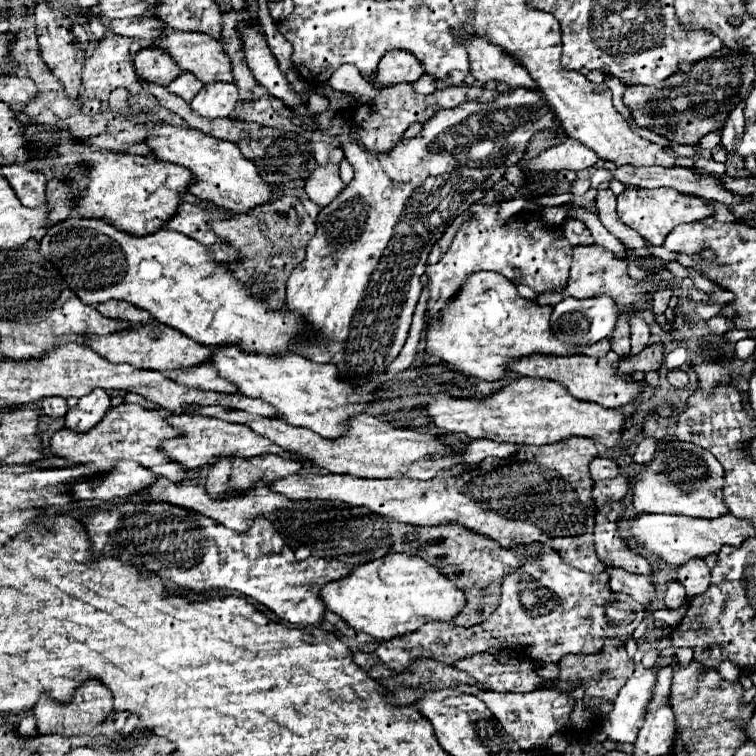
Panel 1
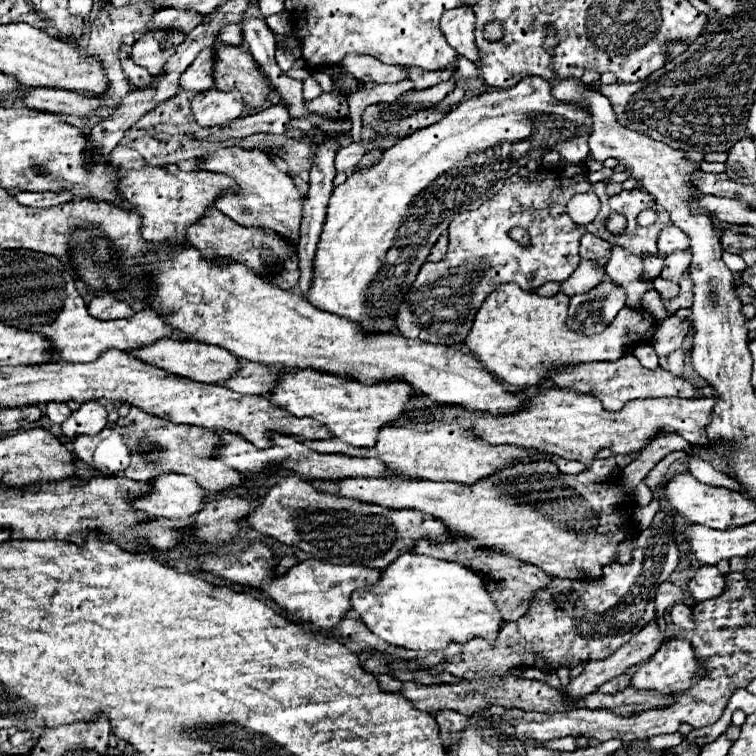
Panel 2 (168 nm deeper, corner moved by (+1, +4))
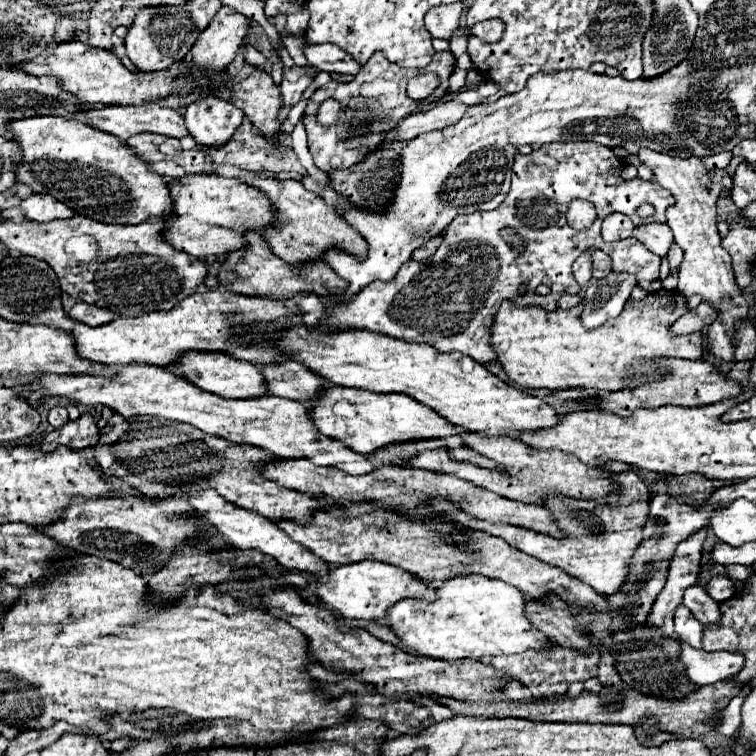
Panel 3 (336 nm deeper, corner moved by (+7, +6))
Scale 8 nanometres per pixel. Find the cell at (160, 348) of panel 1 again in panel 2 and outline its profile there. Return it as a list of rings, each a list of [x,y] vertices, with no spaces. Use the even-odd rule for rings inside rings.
[[[165,338],[165,340],[157,342],[157,344],[147,344],[145,348],[139,348],[139,350],[135,348],[129,354],[133,358],[145,362],[145,364],[153,364],[153,366],[163,368],[167,372],[173,372],[177,376],[191,378],[191,380],[197,380],[197,382],[207,382],[207,384],[217,384],[221,380],[231,378],[237,372],[237,366],[239,366],[237,356],[233,356],[225,348],[203,344],[203,342],[195,342],[195,340],[173,340],[173,338]]]

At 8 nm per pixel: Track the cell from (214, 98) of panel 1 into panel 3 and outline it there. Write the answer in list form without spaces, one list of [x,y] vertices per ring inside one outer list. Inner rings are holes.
[[[205,98],[187,106],[183,118],[187,132],[199,146],[227,144],[243,122],[243,110],[221,98]]]

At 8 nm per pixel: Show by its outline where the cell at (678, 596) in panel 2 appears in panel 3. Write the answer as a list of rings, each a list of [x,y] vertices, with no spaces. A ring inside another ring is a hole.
[[[691,586],[685,590],[683,604],[691,610],[691,614],[703,624],[703,626],[713,626],[721,624],[721,610],[719,604],[701,588],[701,586]]]

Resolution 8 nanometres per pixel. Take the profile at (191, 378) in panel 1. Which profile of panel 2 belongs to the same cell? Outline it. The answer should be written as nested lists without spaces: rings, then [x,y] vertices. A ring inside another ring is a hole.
[[[247,362],[237,370],[237,376],[233,376],[233,380],[225,380],[225,386],[239,394],[267,396],[267,392],[273,388],[273,382],[277,380],[277,372],[277,366]]]

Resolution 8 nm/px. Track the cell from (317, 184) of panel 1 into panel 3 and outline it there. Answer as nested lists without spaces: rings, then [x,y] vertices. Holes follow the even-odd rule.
[[[439,102],[431,110],[417,112],[417,114],[407,116],[405,120],[401,120],[399,128],[395,130],[395,138],[401,138],[407,142],[421,134],[427,134],[433,130],[443,130],[443,128],[459,122],[459,118],[463,118],[465,112],[467,112],[467,106],[463,102]]]

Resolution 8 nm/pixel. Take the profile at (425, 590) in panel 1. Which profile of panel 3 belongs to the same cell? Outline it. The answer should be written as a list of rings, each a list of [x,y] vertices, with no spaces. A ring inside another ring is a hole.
[[[475,574],[455,576],[437,588],[435,602],[401,600],[389,610],[391,614],[387,614],[387,620],[405,646],[423,656],[447,662],[547,650],[553,646],[553,640],[529,622],[525,616],[527,602],[529,598],[521,590],[505,582]]]

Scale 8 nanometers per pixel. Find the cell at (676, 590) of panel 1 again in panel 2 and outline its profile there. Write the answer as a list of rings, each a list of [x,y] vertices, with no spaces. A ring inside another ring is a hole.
[[[673,604],[673,608],[669,610],[669,616],[671,616],[671,622],[677,624],[679,628],[687,628],[691,630],[693,628],[693,618],[691,618],[691,608],[687,604]]]

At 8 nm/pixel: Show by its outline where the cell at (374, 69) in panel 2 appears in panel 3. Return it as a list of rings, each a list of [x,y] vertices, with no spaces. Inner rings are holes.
[[[305,44],[305,58],[311,68],[317,72],[337,72],[337,74],[357,74],[359,64],[337,46],[331,44],[319,44],[319,46],[307,46]]]

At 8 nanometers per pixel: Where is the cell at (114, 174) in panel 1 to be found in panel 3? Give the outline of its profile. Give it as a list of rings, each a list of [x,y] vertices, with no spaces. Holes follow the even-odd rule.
[[[191,174],[181,180],[173,180],[169,190],[175,214],[167,220],[167,228],[163,232],[165,240],[177,250],[197,258],[227,256],[229,252],[247,246],[247,232],[263,230],[277,220],[275,208],[267,194],[235,178],[223,178],[217,174]]]

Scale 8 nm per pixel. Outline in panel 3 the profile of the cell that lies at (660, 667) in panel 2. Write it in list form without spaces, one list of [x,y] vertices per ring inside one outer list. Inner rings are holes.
[[[681,644],[681,664],[687,668],[687,676],[697,686],[729,680],[745,666],[745,658],[739,652],[705,652]]]

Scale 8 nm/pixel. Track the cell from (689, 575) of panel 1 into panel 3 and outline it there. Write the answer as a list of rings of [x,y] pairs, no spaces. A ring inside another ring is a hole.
[[[717,576],[717,578],[713,578],[709,584],[707,584],[707,594],[713,598],[713,600],[717,600],[717,602],[725,602],[725,600],[729,600],[729,598],[733,598],[735,594],[737,594],[737,586],[735,586],[735,582],[731,580],[731,578],[727,578],[727,576]]]

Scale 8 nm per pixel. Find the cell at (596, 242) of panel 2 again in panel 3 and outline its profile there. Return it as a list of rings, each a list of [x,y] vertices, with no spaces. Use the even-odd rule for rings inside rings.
[[[595,250],[591,258],[593,258],[593,278],[597,280],[605,278],[611,272],[611,258],[607,258],[607,254],[601,250]]]

